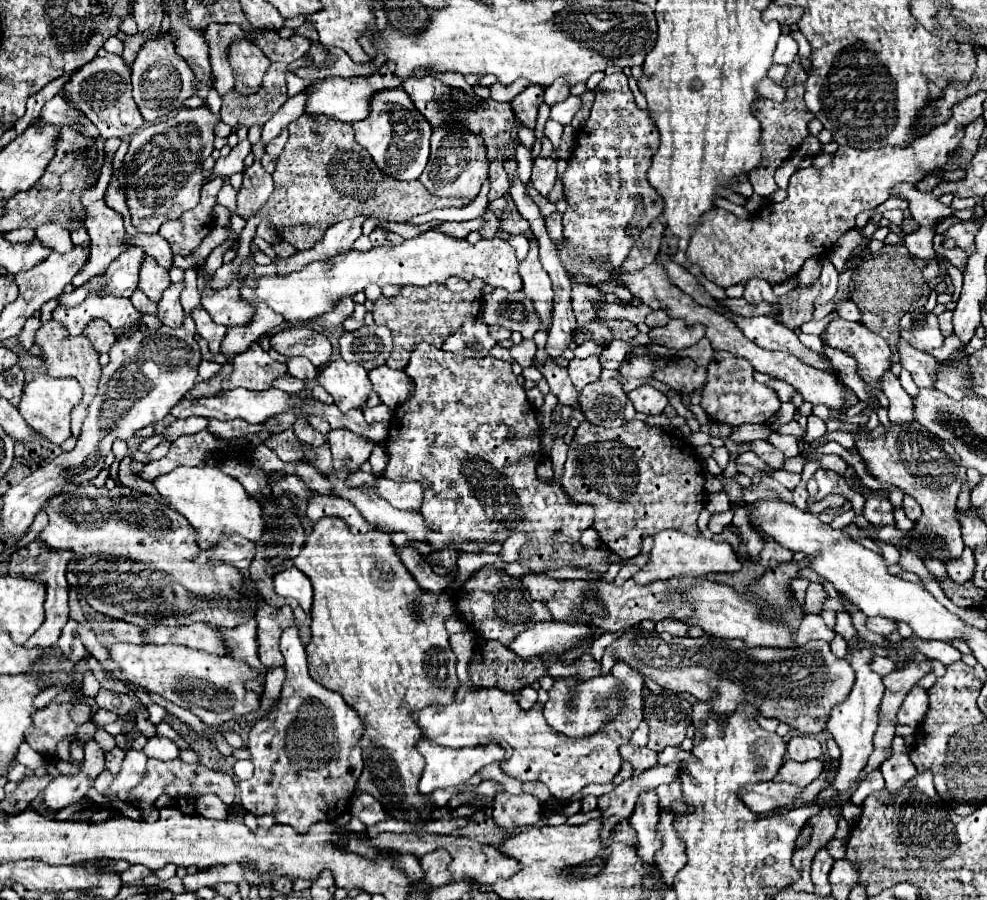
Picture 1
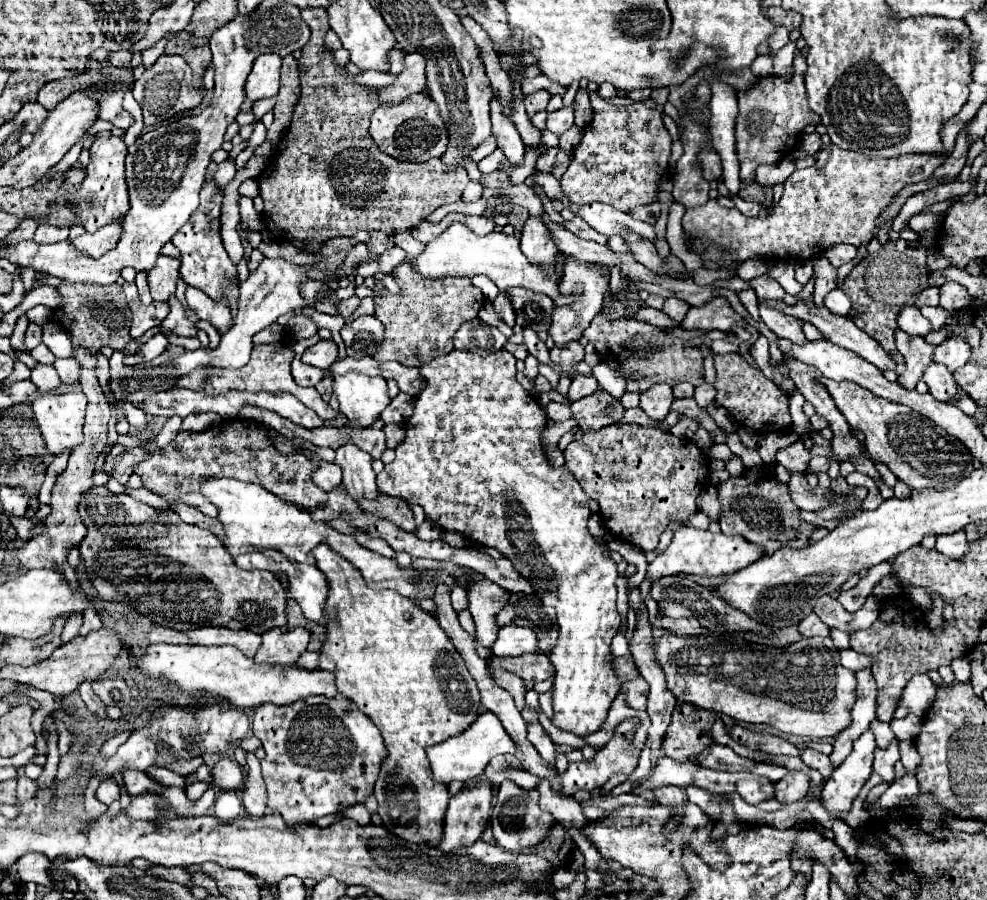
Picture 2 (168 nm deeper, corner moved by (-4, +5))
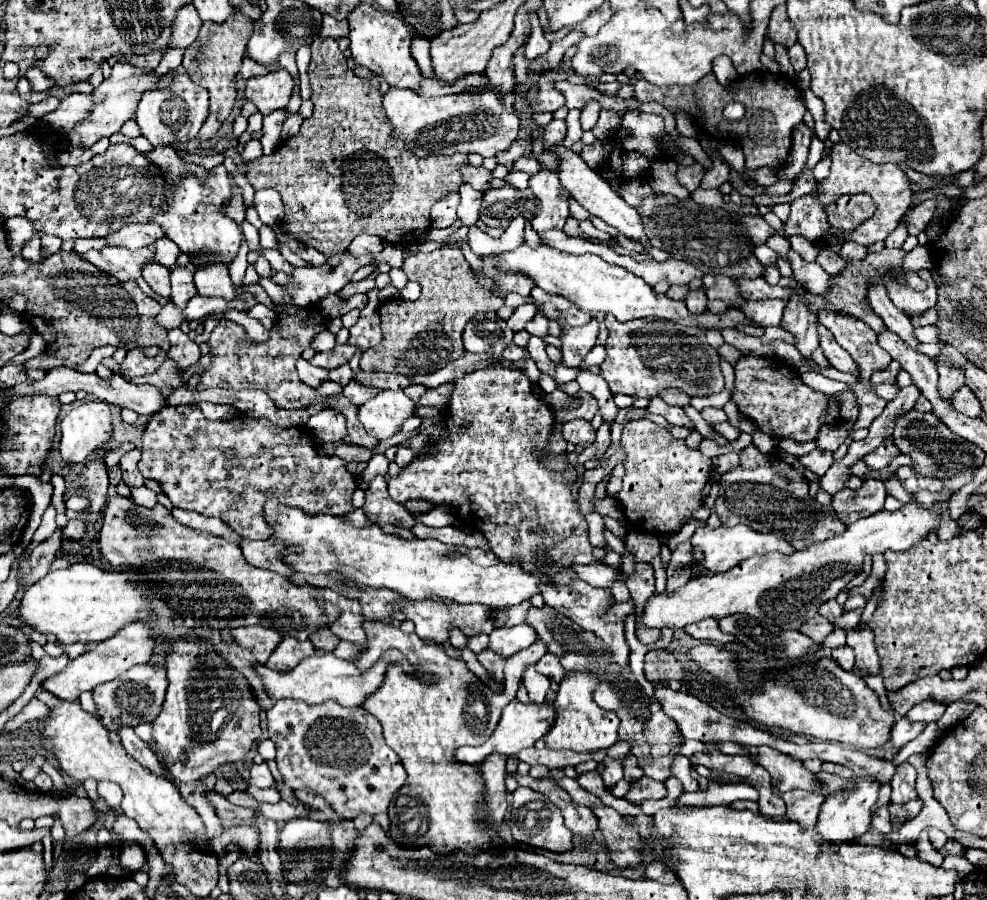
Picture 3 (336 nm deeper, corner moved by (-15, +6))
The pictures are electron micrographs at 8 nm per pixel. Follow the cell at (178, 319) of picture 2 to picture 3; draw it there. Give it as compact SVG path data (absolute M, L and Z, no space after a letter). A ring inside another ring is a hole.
M171 329L169 331L169 341L171 341L171 349L167 353L167 357L177 365L179 373L185 373L189 367L193 367L199 357L199 345L195 341L191 341L181 329Z

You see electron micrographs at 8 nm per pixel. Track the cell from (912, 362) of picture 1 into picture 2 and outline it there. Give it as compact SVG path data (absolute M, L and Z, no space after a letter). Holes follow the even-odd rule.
M930 362L928 368L924 370L922 380L928 384L930 394L936 400L942 400L942 402L954 400L958 386L956 386L956 380L952 378L952 372L948 372L948 368L944 368L944 364Z

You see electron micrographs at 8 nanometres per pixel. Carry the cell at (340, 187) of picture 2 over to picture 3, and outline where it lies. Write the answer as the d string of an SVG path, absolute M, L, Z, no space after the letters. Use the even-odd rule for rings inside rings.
M317 37L311 43L311 63L307 73L315 111L309 119L303 121L299 133L285 139L275 149L275 153L261 155L259 159L245 165L245 177L249 179L251 187L279 191L285 203L285 219L281 225L297 241L317 249L327 257L343 253L361 233L383 237L385 243L401 247L423 241L431 227L429 211L433 203L443 199L447 193L457 191L459 185L465 183L459 167L467 163L467 155L455 153L449 157L415 157L415 153L405 147L403 139L395 139L391 135L391 123L387 123L387 115L381 105L383 95L379 89L371 89L365 79L357 77L349 69L347 59L337 47L335 39Z

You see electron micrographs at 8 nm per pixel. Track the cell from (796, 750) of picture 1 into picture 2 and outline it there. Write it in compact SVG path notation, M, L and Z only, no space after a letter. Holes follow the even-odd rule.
M804 748L802 754L800 754L800 758L802 758L802 762L804 762L808 768L818 770L822 776L824 776L824 774L830 776L832 764L830 764L830 760L828 760L826 754L822 754L822 752L814 750L814 748Z

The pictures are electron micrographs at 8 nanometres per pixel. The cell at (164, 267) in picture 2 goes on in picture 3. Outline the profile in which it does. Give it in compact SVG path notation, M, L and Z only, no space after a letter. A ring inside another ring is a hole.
M195 265L171 269L171 299L179 309L185 309L187 301L197 295L195 283L193 283L195 271L197 271Z

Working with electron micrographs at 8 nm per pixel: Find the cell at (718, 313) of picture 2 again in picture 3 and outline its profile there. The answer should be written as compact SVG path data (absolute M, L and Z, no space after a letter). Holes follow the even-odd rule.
M769 299L769 301L749 301L741 311L753 319L753 323L759 323L763 327L779 325L783 317L783 305L787 305L787 299Z

